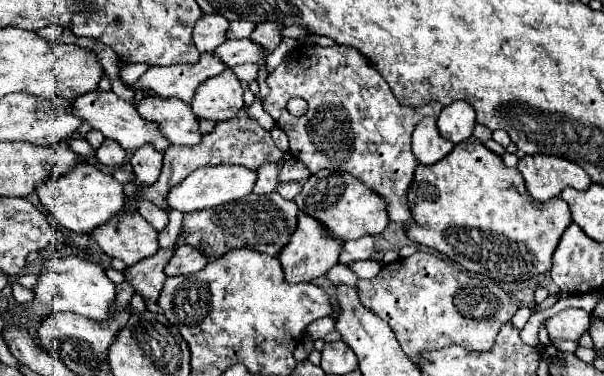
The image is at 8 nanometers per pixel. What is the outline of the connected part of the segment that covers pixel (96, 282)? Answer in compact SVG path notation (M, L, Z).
M51 257L39 273L39 283L33 293L35 299L31 305L19 307L19 311L25 313L21 317L29 321L45 319L55 311L73 311L95 321L105 321L111 315L111 305L115 303L115 285L107 279L103 267L81 257Z

